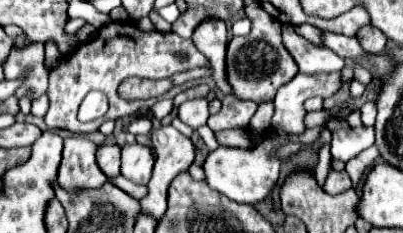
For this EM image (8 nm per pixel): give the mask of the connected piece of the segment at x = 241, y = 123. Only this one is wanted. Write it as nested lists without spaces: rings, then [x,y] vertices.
[[[207,79],[207,83],[211,85],[213,93],[221,99],[223,107],[217,115],[211,115],[209,117],[209,127],[213,131],[223,131],[223,129],[247,129],[249,127],[249,121],[253,117],[253,113],[257,111],[257,103],[255,101],[243,101],[235,95],[225,95],[221,93],[215,83],[211,79]]]

